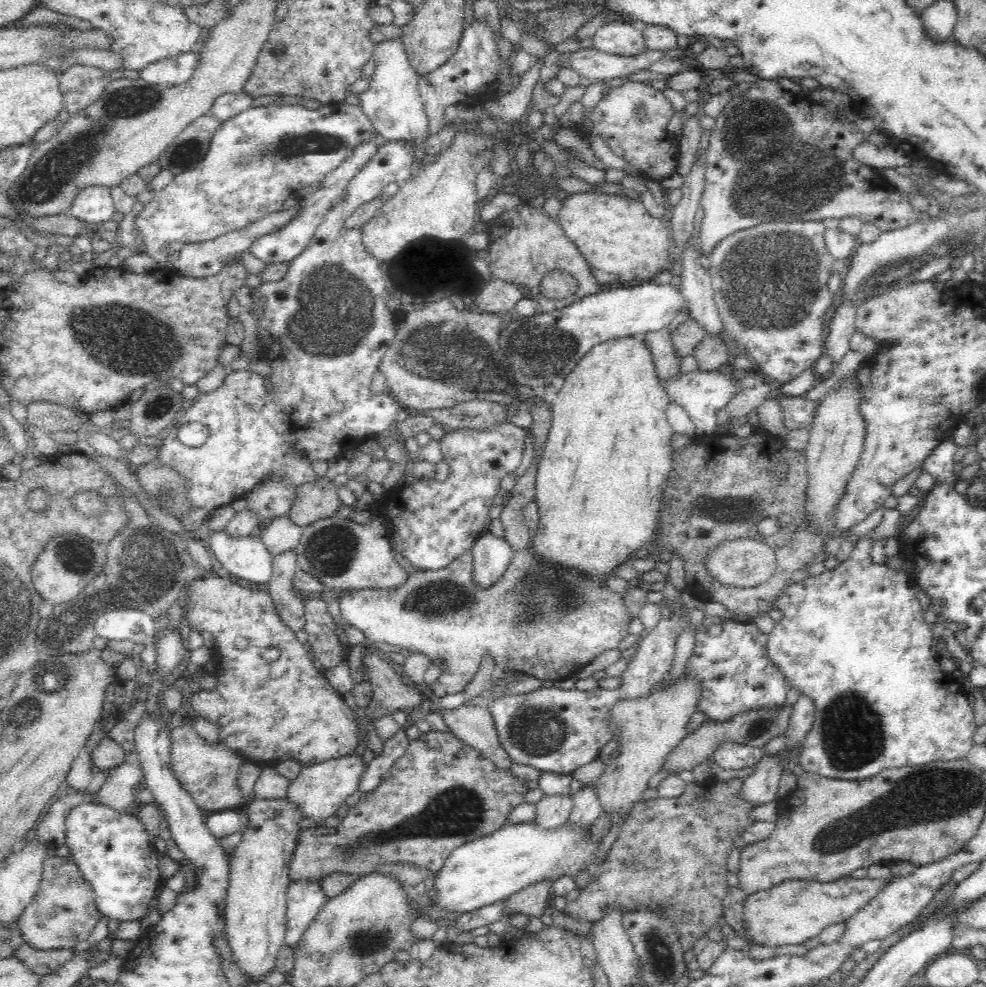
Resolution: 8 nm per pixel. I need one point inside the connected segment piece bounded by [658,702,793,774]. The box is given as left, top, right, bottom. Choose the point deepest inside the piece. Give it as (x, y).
(756, 728)

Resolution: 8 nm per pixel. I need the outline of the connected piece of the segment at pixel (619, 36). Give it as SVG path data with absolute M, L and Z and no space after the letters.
M624 21L604 24L592 37L594 48L608 54L632 56L646 50L642 27Z

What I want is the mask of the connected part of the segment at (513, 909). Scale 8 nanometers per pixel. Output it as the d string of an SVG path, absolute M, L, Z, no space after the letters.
M553 882L536 884L530 888L515 892L503 900L505 911L503 918L508 914L522 913L528 916L539 917L551 909Z

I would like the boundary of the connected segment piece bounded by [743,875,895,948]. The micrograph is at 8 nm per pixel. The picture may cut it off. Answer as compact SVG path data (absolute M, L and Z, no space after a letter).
M849 875L826 883L807 879L786 880L766 891L747 896L743 906L743 925L751 941L764 947L802 944L818 937L824 928L846 922L894 879L872 880L868 877L852 878Z

